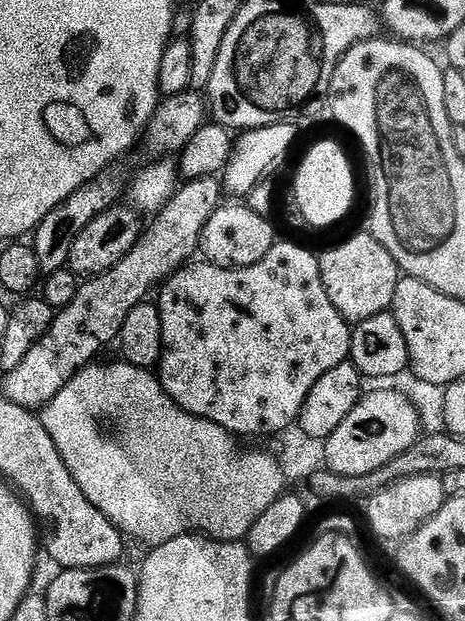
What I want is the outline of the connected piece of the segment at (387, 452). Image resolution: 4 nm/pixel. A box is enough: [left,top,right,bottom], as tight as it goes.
[326,390,421,477]

